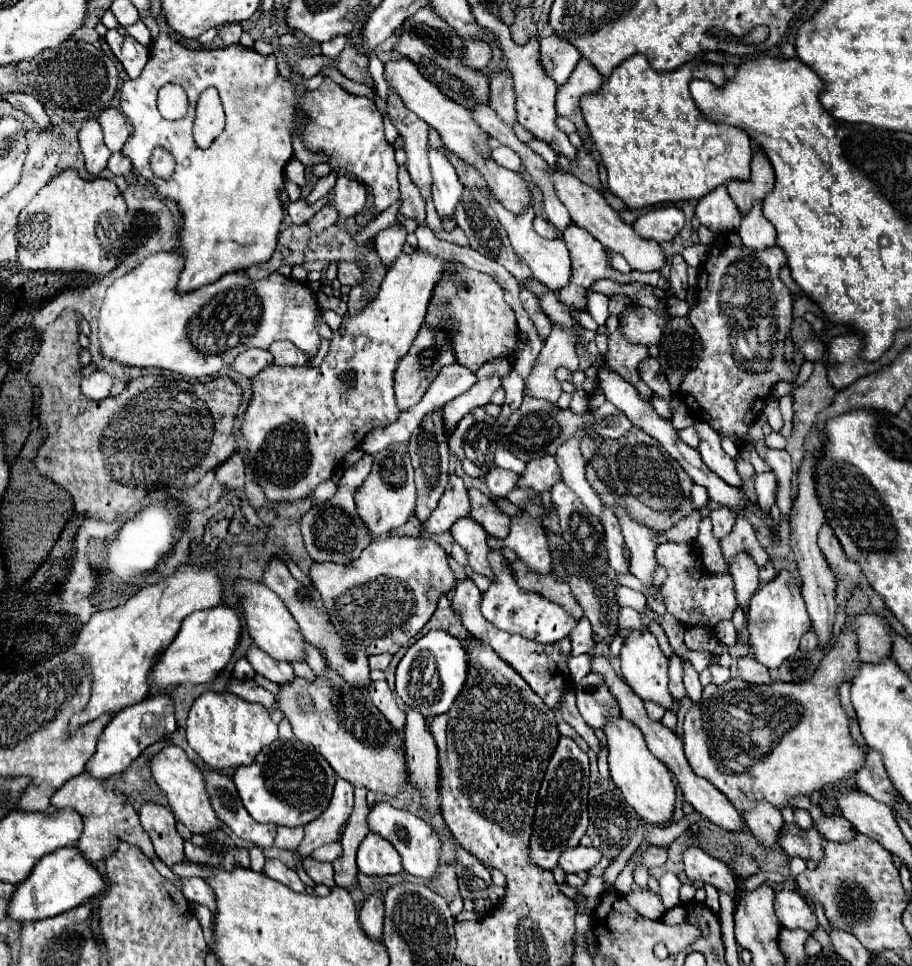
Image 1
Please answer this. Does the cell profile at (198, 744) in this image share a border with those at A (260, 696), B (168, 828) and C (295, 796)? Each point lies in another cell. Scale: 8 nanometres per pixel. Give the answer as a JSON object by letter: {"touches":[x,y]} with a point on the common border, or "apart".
{"A":{"touches":[248,700]},"B":"apart","C":{"touches":[257,754]}}

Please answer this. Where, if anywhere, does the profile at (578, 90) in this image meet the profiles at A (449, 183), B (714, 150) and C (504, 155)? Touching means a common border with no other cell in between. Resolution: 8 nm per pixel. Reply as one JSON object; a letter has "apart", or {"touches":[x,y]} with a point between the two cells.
{"A":"apart","B":{"touches":[580,106]},"C":"apart"}

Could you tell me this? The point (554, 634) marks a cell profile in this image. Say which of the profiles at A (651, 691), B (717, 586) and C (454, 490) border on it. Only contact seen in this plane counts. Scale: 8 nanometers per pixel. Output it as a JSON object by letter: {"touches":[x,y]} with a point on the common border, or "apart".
{"A":"apart","B":"apart","C":"apart"}

